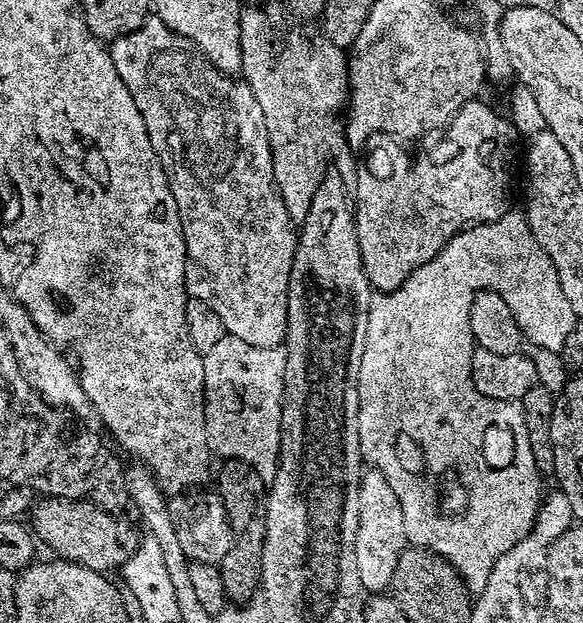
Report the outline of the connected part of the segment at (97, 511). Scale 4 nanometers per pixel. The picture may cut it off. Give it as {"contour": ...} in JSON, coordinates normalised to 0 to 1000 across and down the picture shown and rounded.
{"contour":[[[72,798],[67,806],[67,811],[63,806],[50,819],[48,831],[51,830],[53,836],[50,836],[50,841],[55,844],[57,860],[70,873],[74,868],[93,886],[87,889],[94,896],[142,907],[166,920],[187,921],[189,913],[208,915],[209,907],[220,904],[220,897],[233,884],[240,867],[238,851],[235,848],[230,851],[216,836],[201,836],[204,831],[197,825],[187,823],[182,817],[173,817],[170,811],[161,811],[156,804],[125,804],[108,798]]]}

